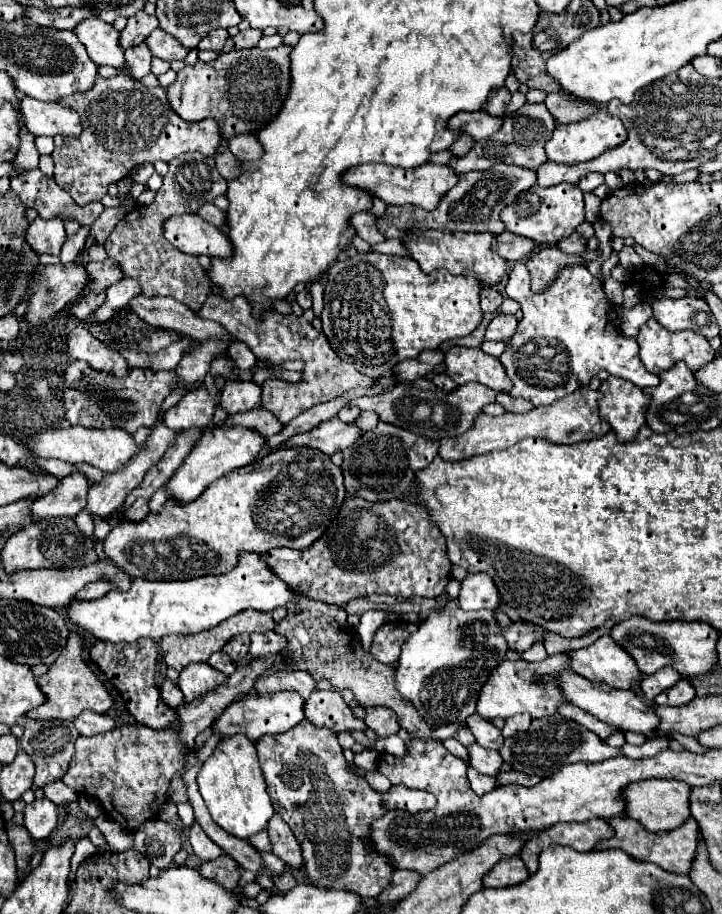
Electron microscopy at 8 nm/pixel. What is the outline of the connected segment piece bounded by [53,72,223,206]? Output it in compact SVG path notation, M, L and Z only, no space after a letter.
M123 72L107 80L97 78L89 92L67 96L65 100L59 100L59 104L81 116L83 132L81 136L73 136L73 140L63 140L63 146L53 150L53 176L55 182L81 206L101 200L111 184L129 176L131 170L143 162L169 162L183 152L201 152L203 156L213 158L223 140L217 120L181 120L169 106L163 88L147 88Z

